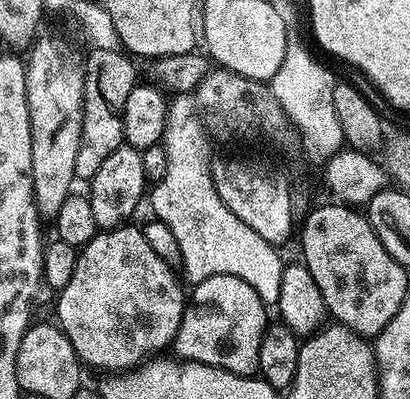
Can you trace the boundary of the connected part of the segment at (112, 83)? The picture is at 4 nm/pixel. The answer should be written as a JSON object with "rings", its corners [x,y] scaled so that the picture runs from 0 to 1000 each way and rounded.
{"rings":[[[227,120],[205,155],[205,293],[200,296],[200,356],[190,366],[190,398],[180,406],[188,454],[222,454],[224,441],[302,358],[300,276],[317,226],[337,208],[324,143],[285,123]]]}

